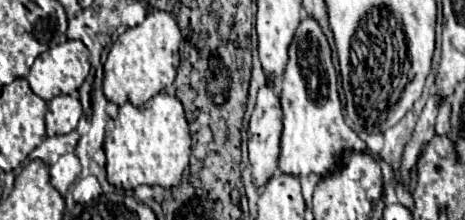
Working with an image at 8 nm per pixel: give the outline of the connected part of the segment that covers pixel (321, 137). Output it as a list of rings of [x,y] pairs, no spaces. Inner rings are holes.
[[[304,17],[300,21],[290,43],[280,101],[284,109],[280,169],[284,173],[326,175],[336,167],[338,155],[344,149],[366,151],[366,145],[344,123],[342,103],[336,89],[336,69],[332,65],[332,51],[322,27],[312,17]]]

